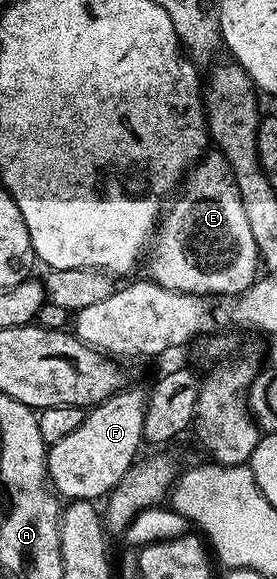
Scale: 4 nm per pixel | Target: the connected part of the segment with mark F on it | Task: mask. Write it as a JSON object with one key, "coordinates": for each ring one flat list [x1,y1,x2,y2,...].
{"coordinates":[[130,385,126,390,107,396,101,403,91,406,85,412,81,425,72,431,62,441,49,446,46,456,47,478,57,494,68,501,91,502,105,498,113,491,115,485,123,479,124,473,139,456,138,449,143,444,144,417,146,416,146,401,148,395,136,385]]}

